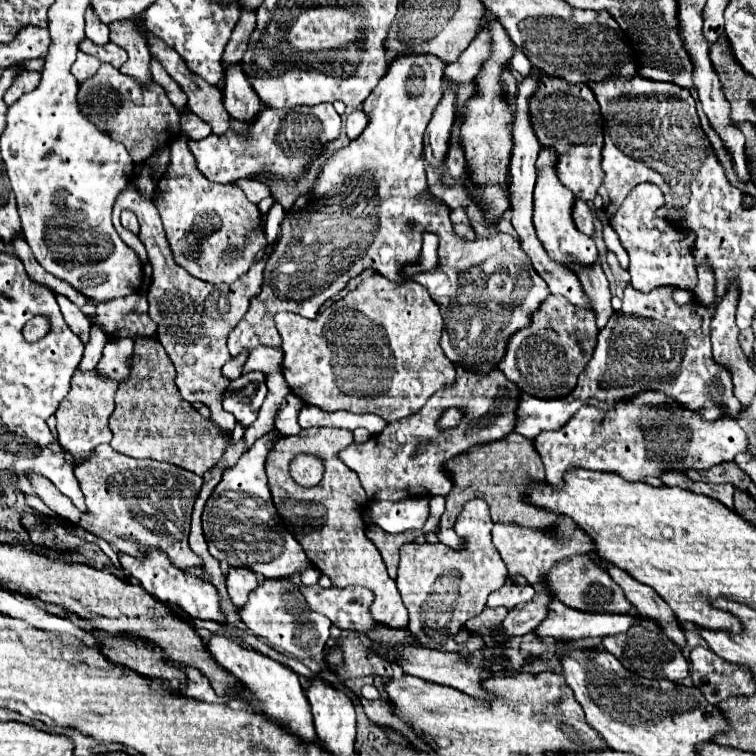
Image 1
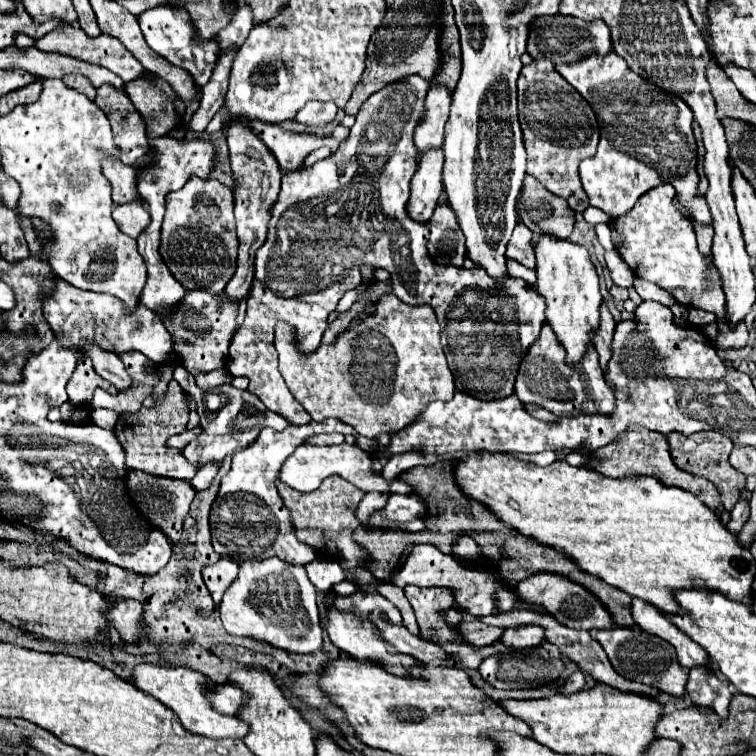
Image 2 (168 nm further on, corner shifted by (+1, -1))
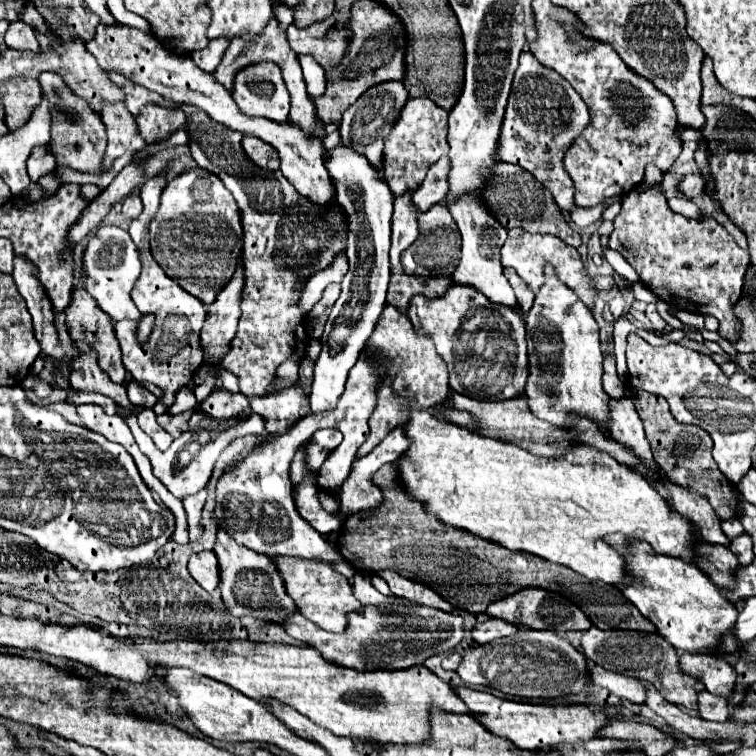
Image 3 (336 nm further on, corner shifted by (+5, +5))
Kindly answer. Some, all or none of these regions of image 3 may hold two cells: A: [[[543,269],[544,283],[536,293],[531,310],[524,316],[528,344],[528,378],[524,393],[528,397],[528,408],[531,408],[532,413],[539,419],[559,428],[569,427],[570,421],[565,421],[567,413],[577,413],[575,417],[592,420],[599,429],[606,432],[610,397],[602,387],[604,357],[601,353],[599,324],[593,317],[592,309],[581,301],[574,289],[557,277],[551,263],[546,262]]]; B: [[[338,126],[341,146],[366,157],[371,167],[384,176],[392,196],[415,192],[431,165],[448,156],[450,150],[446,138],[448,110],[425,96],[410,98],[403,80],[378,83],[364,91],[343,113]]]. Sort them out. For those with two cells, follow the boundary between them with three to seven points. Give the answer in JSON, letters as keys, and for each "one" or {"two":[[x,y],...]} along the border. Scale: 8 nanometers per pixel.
{"A":"one","B":{"two":[[410,98],[402,106],[390,132],[383,139],[384,175]]}}

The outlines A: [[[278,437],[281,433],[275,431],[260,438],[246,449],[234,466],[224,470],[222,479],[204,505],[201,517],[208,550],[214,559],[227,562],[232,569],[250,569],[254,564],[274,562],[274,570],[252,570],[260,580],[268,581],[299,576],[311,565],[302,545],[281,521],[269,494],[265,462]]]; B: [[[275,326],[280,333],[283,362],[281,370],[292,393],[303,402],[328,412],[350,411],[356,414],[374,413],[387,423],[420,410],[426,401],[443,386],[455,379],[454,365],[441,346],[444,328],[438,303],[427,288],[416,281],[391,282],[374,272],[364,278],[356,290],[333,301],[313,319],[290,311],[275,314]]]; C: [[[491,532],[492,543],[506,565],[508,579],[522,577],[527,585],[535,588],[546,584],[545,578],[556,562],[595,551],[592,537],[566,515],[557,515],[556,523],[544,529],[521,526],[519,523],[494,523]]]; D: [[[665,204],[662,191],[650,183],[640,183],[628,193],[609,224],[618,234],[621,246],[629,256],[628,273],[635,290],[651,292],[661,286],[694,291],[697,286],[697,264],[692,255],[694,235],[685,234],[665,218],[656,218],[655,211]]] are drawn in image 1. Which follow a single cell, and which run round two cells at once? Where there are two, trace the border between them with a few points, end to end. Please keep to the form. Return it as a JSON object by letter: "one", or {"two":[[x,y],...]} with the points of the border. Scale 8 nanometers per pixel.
{"A":"one","B":"one","C":"one","D":"one"}

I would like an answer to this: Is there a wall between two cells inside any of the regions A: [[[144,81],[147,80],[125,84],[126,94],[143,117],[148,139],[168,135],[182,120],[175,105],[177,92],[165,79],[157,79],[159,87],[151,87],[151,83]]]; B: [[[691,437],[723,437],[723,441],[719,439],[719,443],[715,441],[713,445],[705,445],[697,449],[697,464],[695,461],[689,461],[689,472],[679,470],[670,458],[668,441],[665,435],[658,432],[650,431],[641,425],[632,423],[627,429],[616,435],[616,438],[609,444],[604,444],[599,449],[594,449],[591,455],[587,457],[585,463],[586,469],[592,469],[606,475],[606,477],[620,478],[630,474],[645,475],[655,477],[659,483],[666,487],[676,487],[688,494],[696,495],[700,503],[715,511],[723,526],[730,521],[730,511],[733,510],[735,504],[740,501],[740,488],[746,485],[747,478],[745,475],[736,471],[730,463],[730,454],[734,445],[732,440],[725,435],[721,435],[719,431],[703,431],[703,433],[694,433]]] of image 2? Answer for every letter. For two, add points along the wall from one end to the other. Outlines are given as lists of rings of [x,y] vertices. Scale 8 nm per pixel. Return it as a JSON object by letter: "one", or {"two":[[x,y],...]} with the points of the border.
{"A":"one","B":{"two":[[690,473],[706,478],[716,488],[723,509],[729,512]]}}

